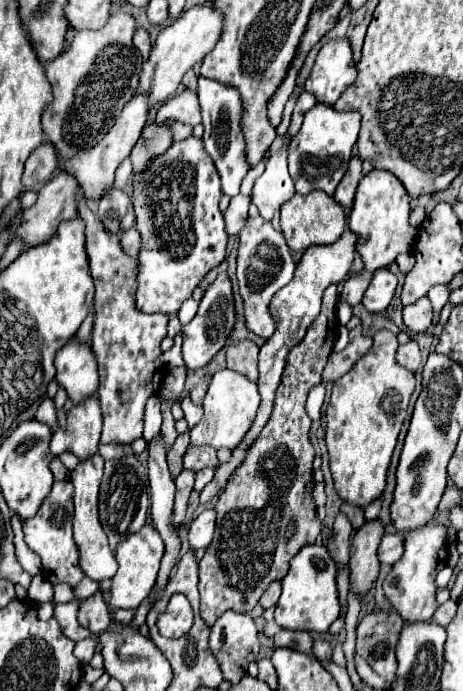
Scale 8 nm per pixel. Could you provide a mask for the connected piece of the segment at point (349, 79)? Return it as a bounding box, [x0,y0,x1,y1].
[306,39,356,105]

